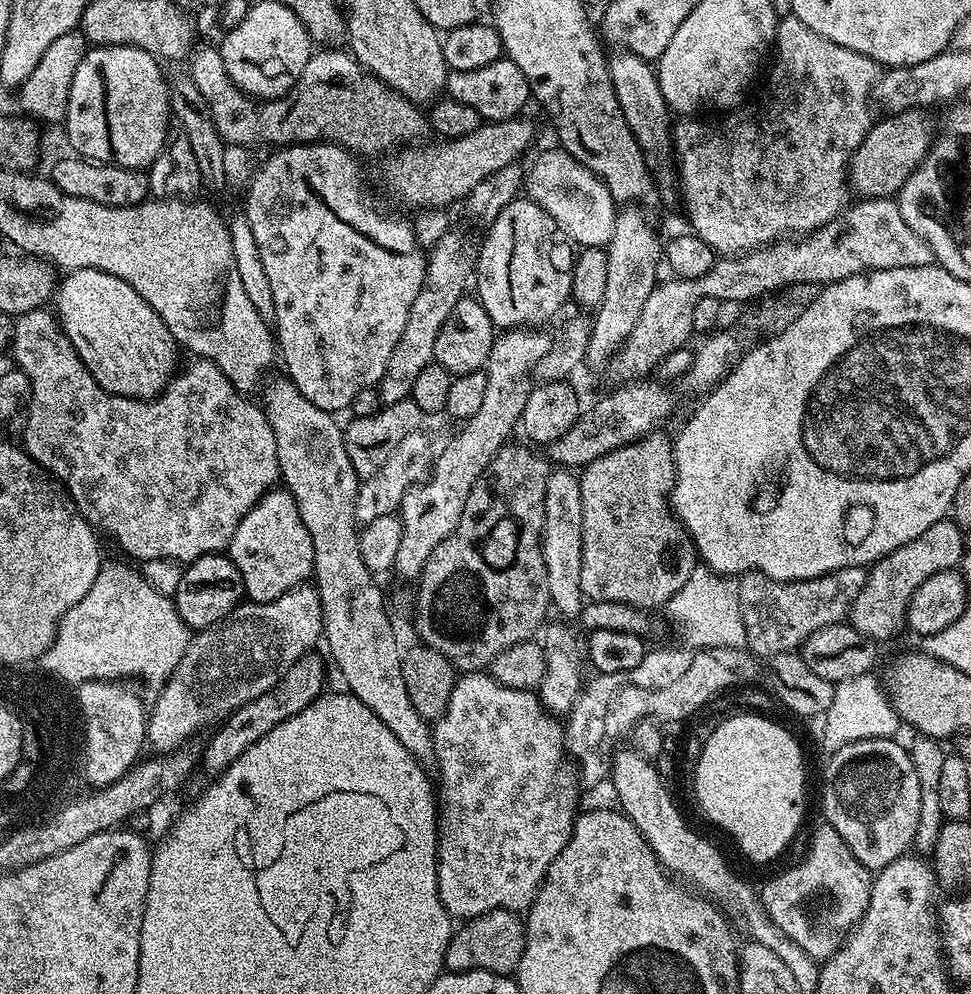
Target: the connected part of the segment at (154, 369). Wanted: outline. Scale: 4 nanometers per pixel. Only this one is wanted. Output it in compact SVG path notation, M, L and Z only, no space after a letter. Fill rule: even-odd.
M73 268L65 276L68 277L65 280L63 277L55 289L54 305L56 304L56 308L54 307L54 315L60 321L60 329L63 330L64 336L70 338L78 358L84 363L86 370L90 370L90 374L96 379L97 386L104 388L111 396L131 396L133 400L151 400L159 396L178 368L178 363L176 364L178 345L170 334L170 330L166 330L166 322L162 322L162 318L158 318L158 314L154 314L152 307L129 284L122 282L122 278L114 278L114 274L106 274L102 270L94 270L93 268Z

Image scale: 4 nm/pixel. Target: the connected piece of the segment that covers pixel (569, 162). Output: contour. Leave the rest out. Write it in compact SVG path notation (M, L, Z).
M563 150L544 152L526 172L526 196L533 200L558 226L573 245L580 248L604 248L612 240L618 205L610 190L589 168L582 166Z

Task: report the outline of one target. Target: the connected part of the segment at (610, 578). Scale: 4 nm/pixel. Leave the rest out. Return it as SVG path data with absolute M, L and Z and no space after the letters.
M661 434L645 436L635 444L602 454L579 473L582 490L582 518L584 519L584 541L582 542L582 590L588 600L626 602L635 608L663 609L692 573L693 553L680 552L676 564L668 565L664 555L671 548L686 540L686 532L675 512L670 497L676 486L676 453L671 439Z

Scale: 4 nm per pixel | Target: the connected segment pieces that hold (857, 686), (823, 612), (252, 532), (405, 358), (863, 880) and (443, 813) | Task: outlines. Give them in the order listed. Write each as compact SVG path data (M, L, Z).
M862 674L836 684L834 702L822 720L822 746L825 753L837 752L855 741L886 740L897 735L896 727L901 727L902 721L888 700L883 683L874 677L872 674Z
M867 567L843 568L841 572L802 580L775 580L757 571L743 573L738 583L747 651L757 658L797 651L816 630L841 623L849 615L854 598L858 598L858 590L867 581Z
M269 490L238 522L226 554L242 574L245 597L253 604L282 598L291 588L299 588L312 576L314 546L298 514L298 502L287 490Z
M450 230L442 238L442 242L433 244L427 253L428 265L426 278L422 282L422 290L418 290L418 298L414 298L414 306L410 306L410 318L406 318L406 330L402 330L402 338L398 346L394 346L394 354L390 354L390 362L380 379L378 391L381 405L393 404L409 399L414 390L414 378L418 378L421 370L434 361L434 342L438 342L438 330L450 318L450 310L465 299L464 287L469 287L470 277L474 272L477 253L474 244L462 233Z
M826 822L821 823L821 828L812 836L812 845L808 848L808 857L801 864L785 870L781 876L776 876L768 885L762 888L764 909L770 914L774 926L802 946L806 954L810 954L815 960L825 961L844 945L848 933L856 927L856 923L866 914L866 906L869 905L869 894L872 891L873 877L866 866L859 864L846 842Z
M483 671L470 672L457 679L448 708L444 715L435 721L432 728L432 754L434 764L440 767L436 873L438 874L438 892L444 908L449 916L459 918L461 921L471 920L474 916L481 916L499 908L517 914L527 913L536 901L540 883L548 873L550 862L554 862L554 858L562 854L566 842L570 842L572 825L575 824L578 815L578 807L576 808L576 799L580 796L579 790L576 789L578 772L566 751L565 725L545 708L535 691L514 690L510 686L502 686L491 674L485 674Z

